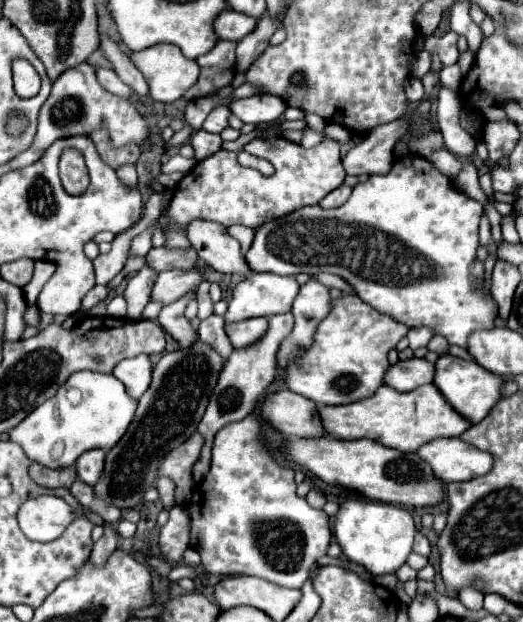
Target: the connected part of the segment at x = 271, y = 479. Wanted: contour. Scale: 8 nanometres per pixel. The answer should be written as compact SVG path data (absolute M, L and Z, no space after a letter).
M248 415L246 419L230 423L218 431L212 447L210 473L194 489L186 507L192 519L190 547L200 553L202 565L208 573L256 575L280 587L300 589L310 577L310 569L314 567L316 559L326 555L332 539L328 515L312 509L306 499L296 495L294 471L274 463L270 453L260 445L260 419L256 415Z

